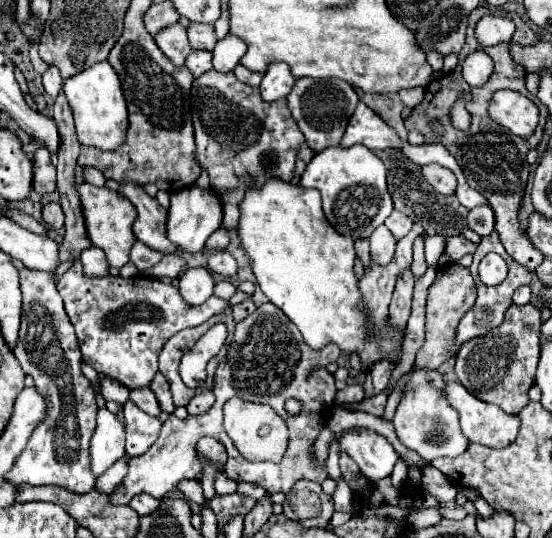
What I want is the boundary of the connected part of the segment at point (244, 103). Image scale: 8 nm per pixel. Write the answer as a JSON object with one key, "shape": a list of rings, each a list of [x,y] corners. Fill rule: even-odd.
{"shape":[[[207,71],[195,79],[197,97],[193,97],[193,127],[197,161],[209,171],[211,187],[223,201],[223,227],[237,229],[239,203],[249,185],[263,185],[267,179],[293,179],[295,157],[299,145],[305,141],[295,119],[287,109],[287,101],[279,99],[265,103],[259,87],[241,83],[233,73]]]}

